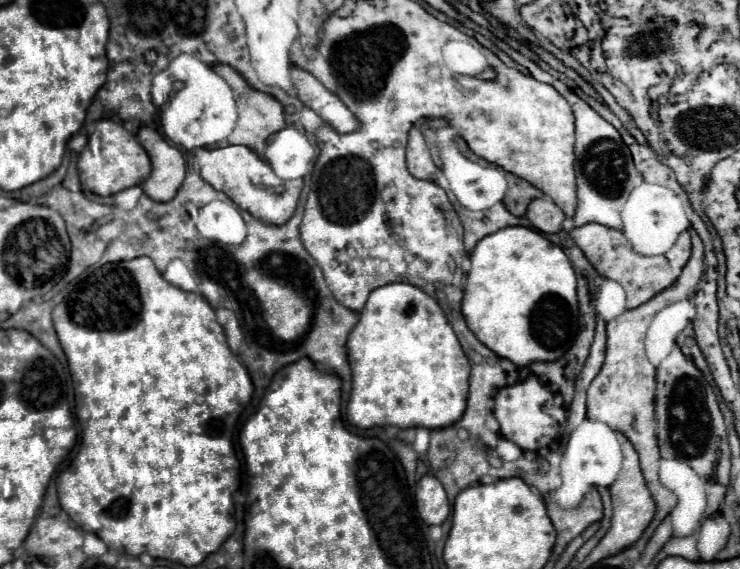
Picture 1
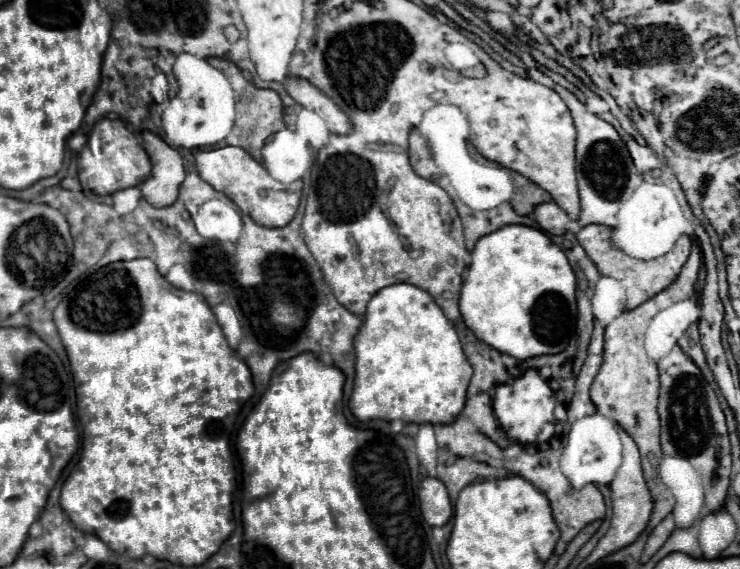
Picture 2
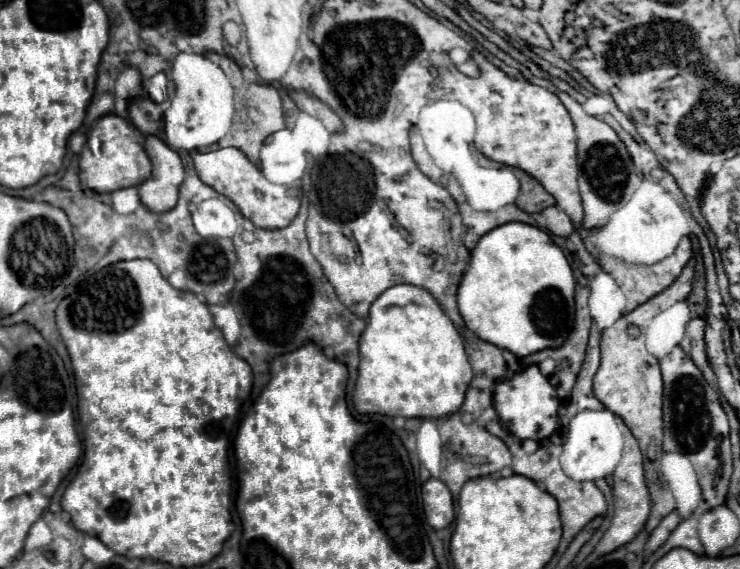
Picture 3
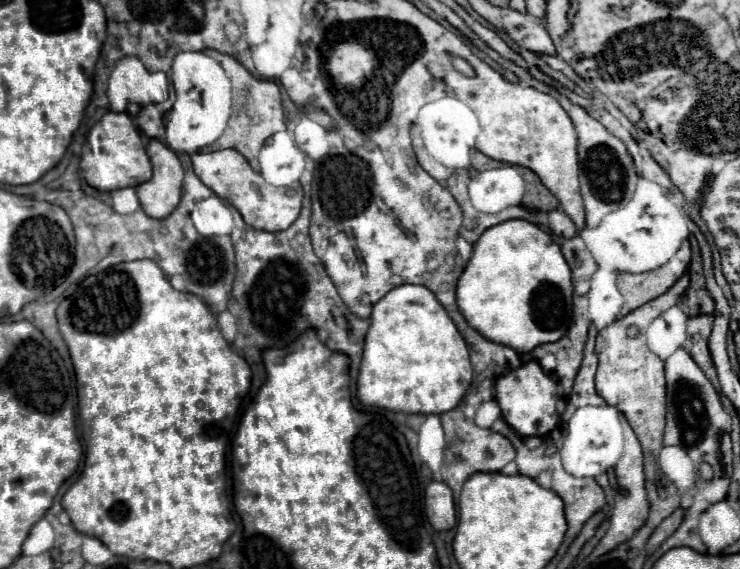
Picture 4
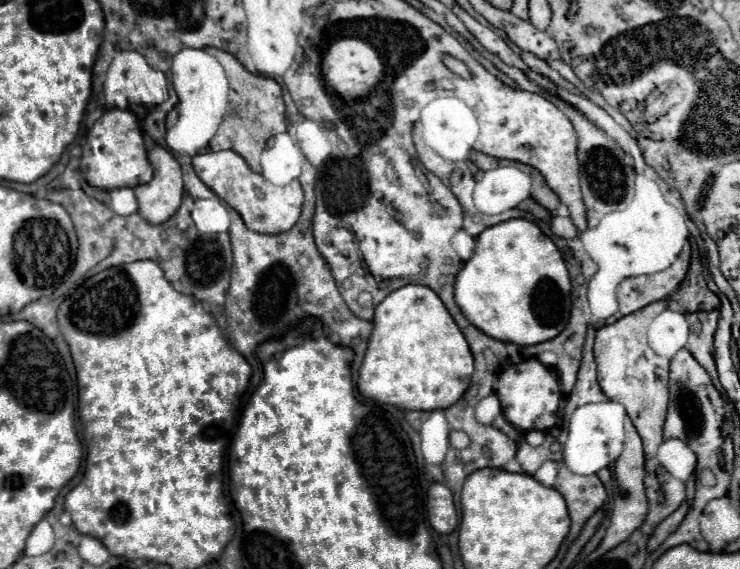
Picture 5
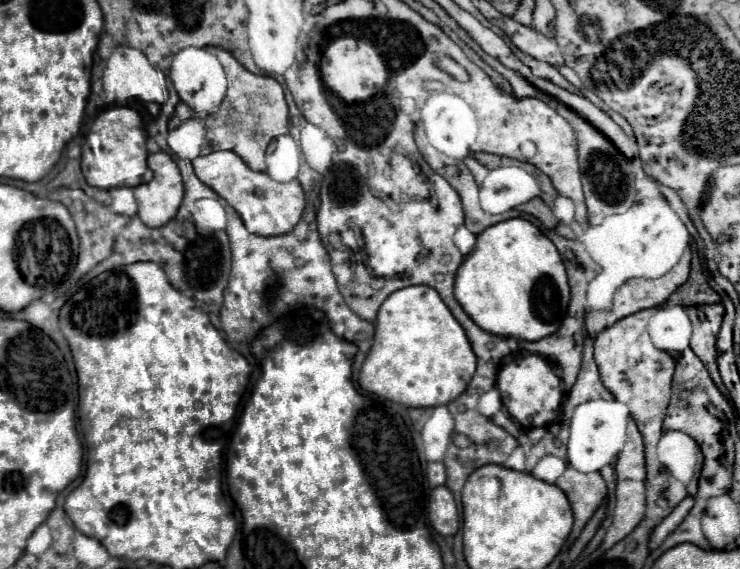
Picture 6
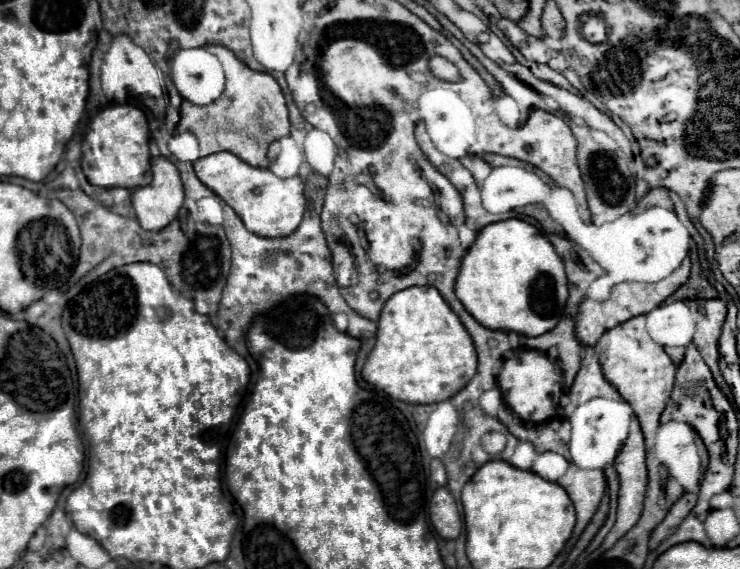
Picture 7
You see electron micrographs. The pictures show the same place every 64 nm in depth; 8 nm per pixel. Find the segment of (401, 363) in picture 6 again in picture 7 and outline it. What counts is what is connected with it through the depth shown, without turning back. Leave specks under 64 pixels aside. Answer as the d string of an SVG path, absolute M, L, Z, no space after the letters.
M412 286L386 300L378 320L376 344L362 368L362 378L368 384L408 404L436 404L460 392L474 374L472 338L434 286Z

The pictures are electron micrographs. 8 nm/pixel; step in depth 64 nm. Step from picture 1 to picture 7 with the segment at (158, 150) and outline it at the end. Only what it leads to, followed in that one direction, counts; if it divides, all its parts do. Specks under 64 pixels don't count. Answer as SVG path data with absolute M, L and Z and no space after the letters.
M152 158L152 172L152 182L134 190L132 206L140 226L158 232L176 218L184 202L184 188L178 168L168 158Z

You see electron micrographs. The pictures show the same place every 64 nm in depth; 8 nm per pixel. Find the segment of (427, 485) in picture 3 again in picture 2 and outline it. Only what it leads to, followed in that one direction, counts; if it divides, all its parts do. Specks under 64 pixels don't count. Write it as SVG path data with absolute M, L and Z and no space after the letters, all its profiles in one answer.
M426 476L420 482L418 498L420 498L420 512L430 526L444 526L450 520L452 516L450 498L446 486L438 478Z

